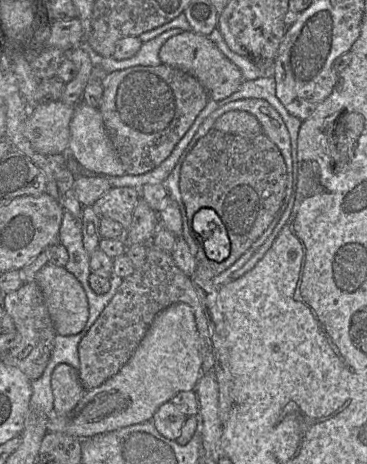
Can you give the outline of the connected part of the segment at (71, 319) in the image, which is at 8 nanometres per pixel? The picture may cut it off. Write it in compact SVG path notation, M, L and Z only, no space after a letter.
M47 263L37 272L35 282L43 293L56 333L63 336L80 333L89 317L89 304L85 290L77 278L65 267Z

